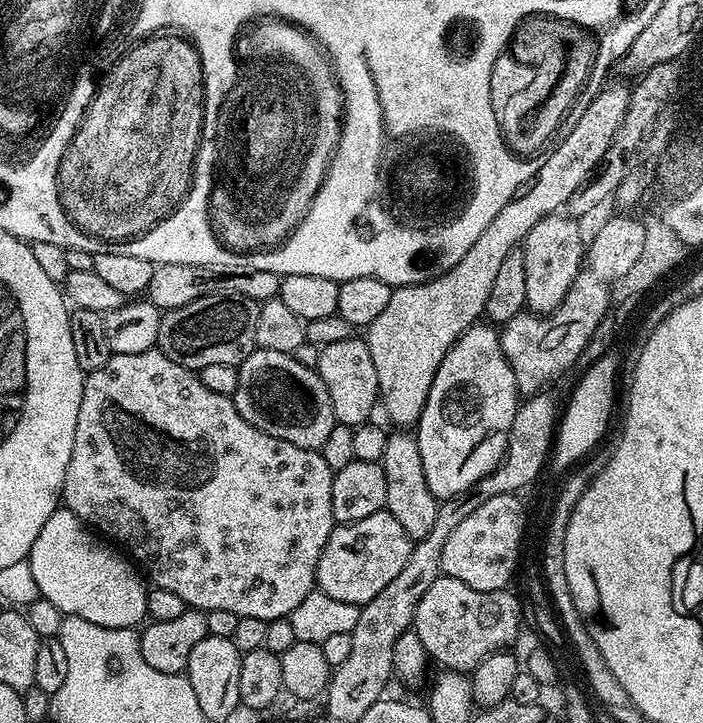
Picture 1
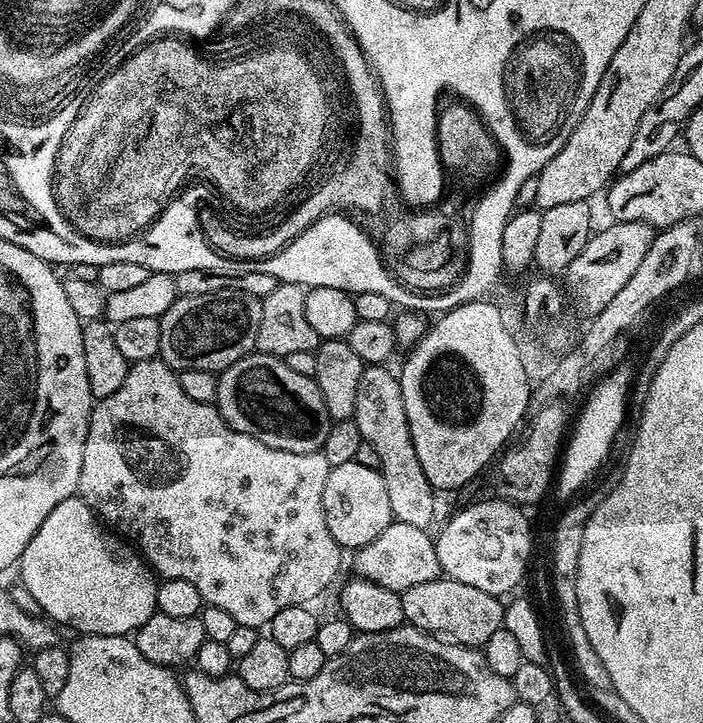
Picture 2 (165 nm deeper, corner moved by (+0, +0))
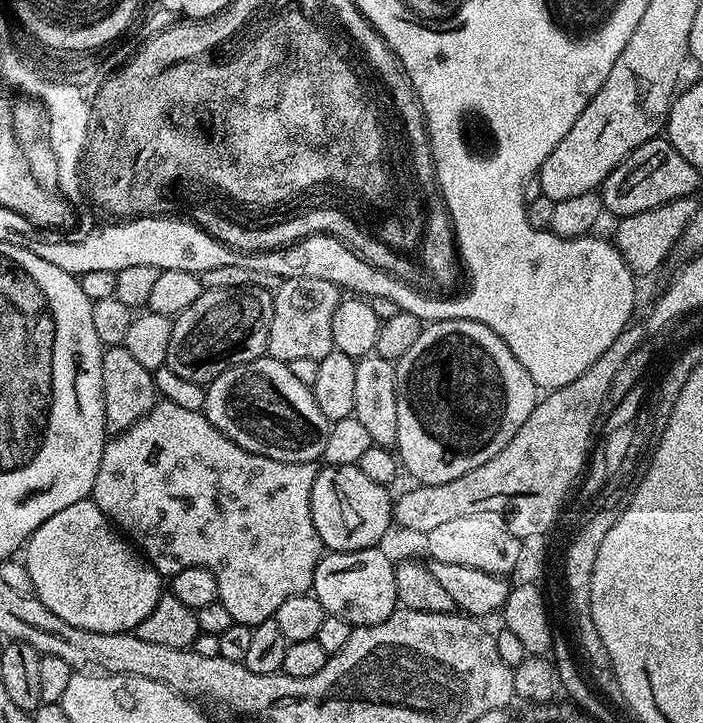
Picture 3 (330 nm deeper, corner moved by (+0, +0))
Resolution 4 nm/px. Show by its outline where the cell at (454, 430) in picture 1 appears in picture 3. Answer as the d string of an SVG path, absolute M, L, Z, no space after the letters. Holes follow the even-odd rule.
M437 320L429 323L424 332L418 334L418 342L414 342L414 346L410 346L410 350L406 350L406 354L402 354L402 358L395 361L395 366L398 438L394 448L398 453L403 471L409 472L416 479L414 481L417 485L454 482L454 478L462 478L462 474L470 474L475 468L482 466L482 462L490 462L490 458L494 458L494 454L498 454L498 450L502 450L502 446L506 446L506 442L510 442L510 438L514 438L518 426L522 426L522 422L526 422L526 418L530 418L538 399L536 384L530 378L530 374L526 374L522 362L518 362L518 358L514 358L514 354L510 354L510 346L506 346L506 342L502 338L498 338L498 334L494 334L494 330L473 320Z

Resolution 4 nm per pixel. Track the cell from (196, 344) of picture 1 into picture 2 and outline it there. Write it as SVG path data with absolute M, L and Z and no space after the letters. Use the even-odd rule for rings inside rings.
M211 292L197 296L177 295L174 306L160 317L162 342L159 359L177 373L210 370L217 374L234 366L256 347L258 322L262 322L261 297L245 292Z

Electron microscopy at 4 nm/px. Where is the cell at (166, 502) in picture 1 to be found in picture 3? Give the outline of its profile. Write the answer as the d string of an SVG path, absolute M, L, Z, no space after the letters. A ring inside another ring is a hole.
M160 398L141 420L134 422L134 426L130 426L125 432L115 433L105 443L102 450L102 462L98 462L98 474L94 478L90 499L98 505L102 514L107 516L121 533L131 537L135 547L143 553L148 563L160 573L161 577L170 578L178 574L178 570L186 570L186 566L202 566L210 570L210 574L214 574L214 582L218 582L218 603L226 606L233 622L251 626L273 619L278 606L282 606L286 598L303 596L312 587L314 570L322 555L318 530L314 530L314 518L310 514L310 494L317 471L315 463L278 462L274 458L248 452L242 446L230 442L230 438L226 438L222 430L213 426L203 412L186 410L183 406L174 406L174 402Z

